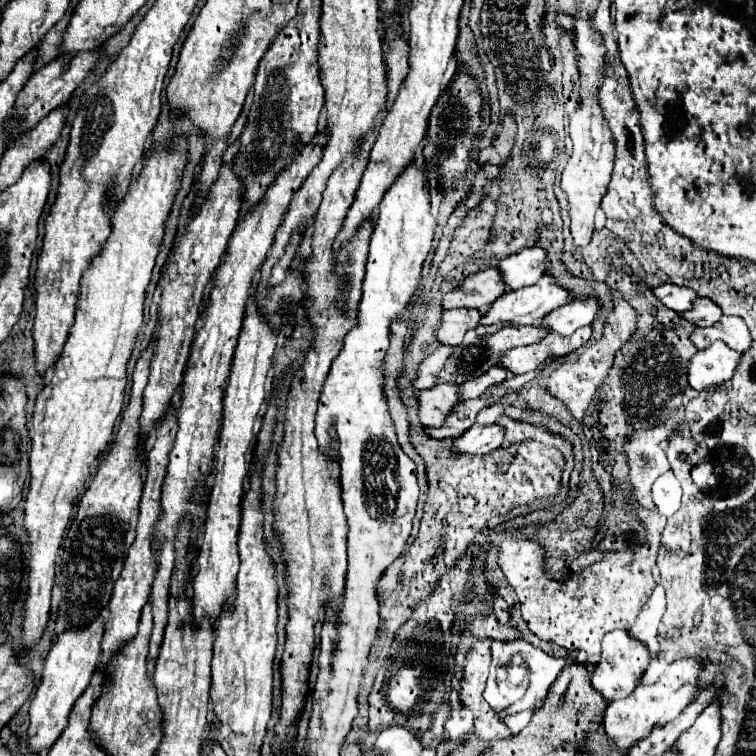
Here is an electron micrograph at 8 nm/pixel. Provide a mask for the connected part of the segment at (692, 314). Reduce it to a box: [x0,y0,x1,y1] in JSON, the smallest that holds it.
[679,298,721,328]

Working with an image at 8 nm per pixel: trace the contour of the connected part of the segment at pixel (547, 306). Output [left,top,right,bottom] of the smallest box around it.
[481,276,573,326]

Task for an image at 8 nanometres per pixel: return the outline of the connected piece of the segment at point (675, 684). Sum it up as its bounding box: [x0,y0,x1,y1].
[603,658,701,752]

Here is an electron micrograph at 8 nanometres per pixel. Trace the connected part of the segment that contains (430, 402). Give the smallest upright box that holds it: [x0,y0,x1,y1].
[417,382,459,426]

